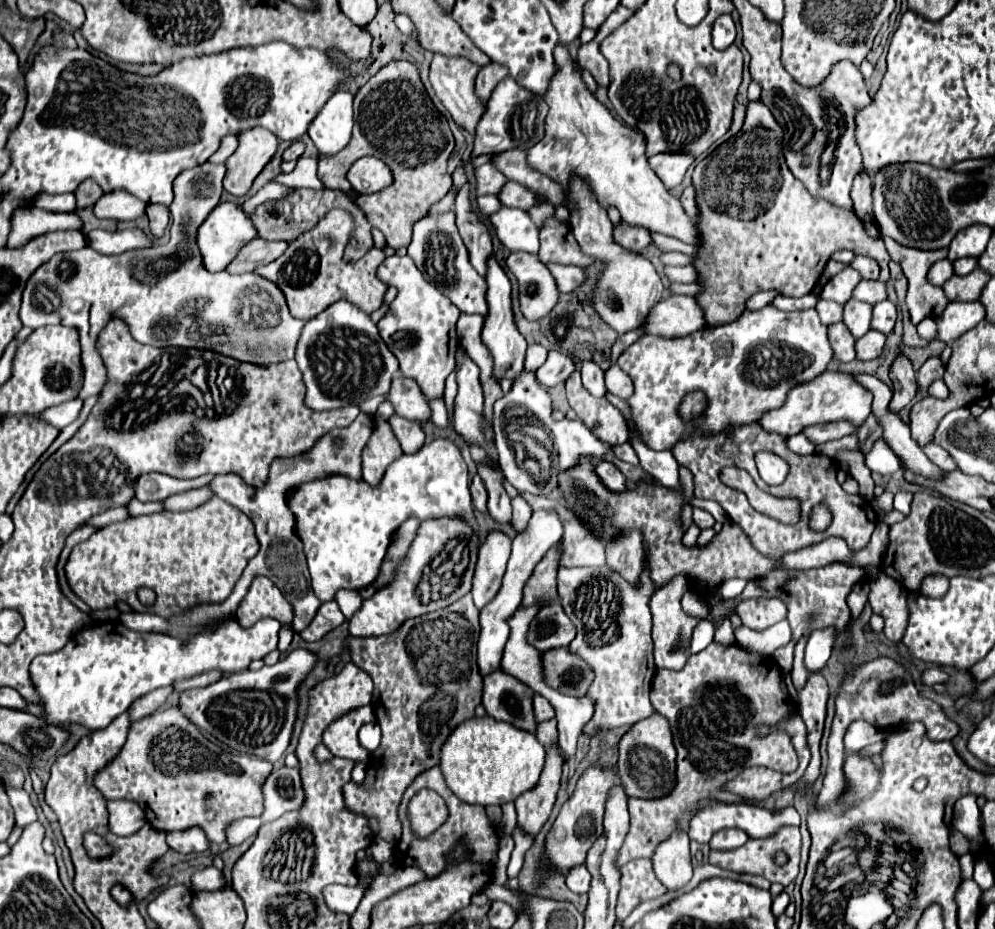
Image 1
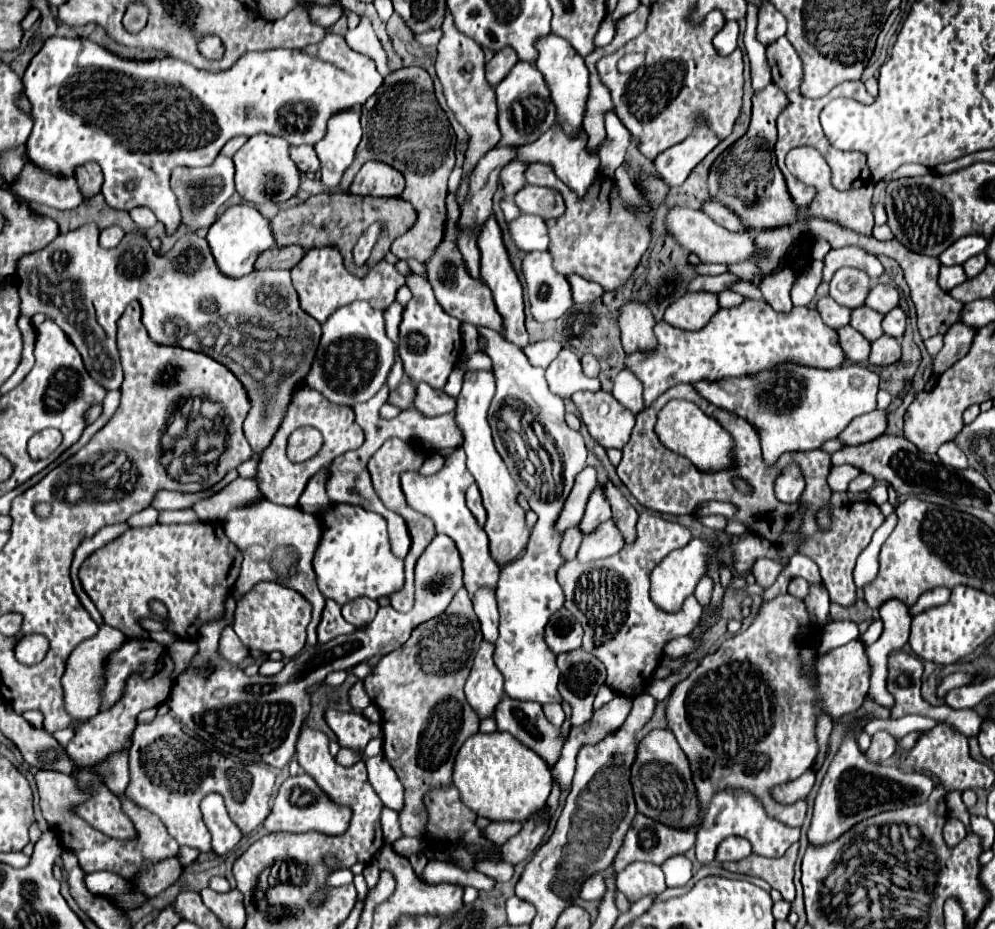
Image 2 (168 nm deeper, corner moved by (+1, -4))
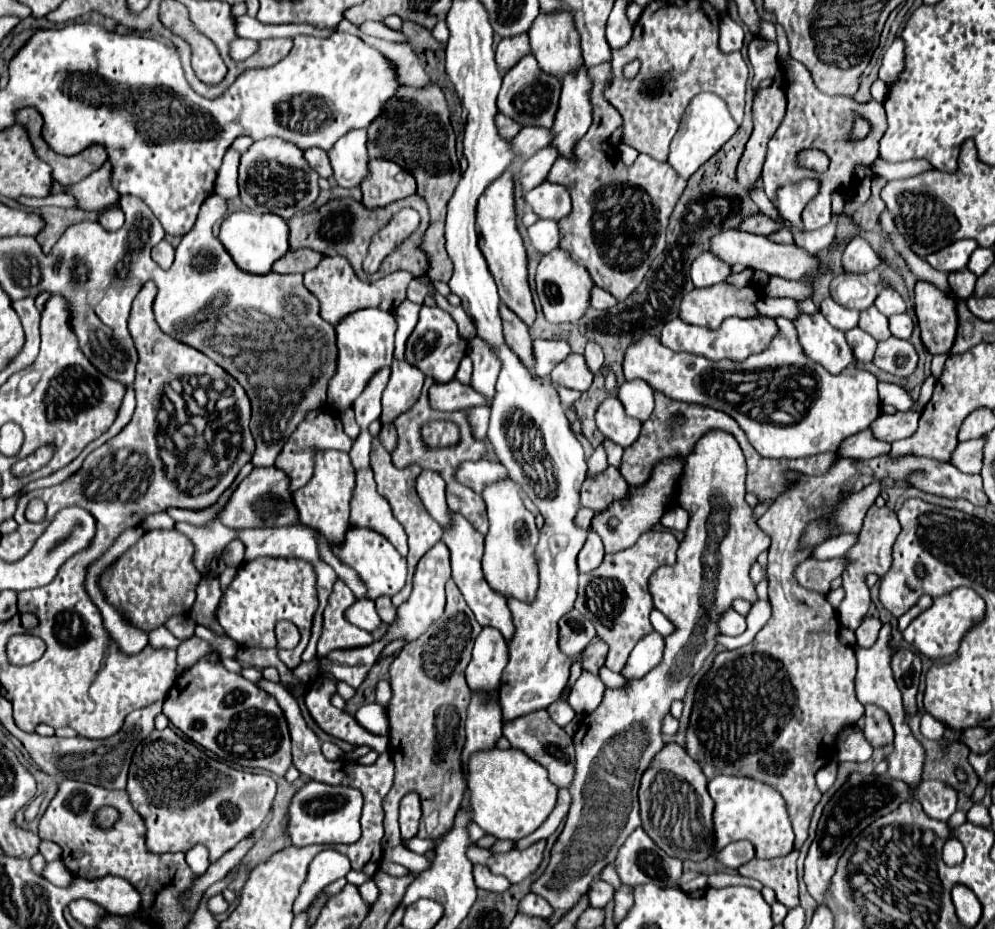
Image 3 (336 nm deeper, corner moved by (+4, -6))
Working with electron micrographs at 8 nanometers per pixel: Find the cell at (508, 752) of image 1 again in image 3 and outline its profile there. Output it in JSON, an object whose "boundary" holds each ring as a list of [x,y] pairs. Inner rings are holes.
{"boundary":[[[491,749],[469,759],[469,789],[473,821],[497,839],[517,841],[531,835],[555,809],[559,787],[549,783],[545,767],[517,749]]]}

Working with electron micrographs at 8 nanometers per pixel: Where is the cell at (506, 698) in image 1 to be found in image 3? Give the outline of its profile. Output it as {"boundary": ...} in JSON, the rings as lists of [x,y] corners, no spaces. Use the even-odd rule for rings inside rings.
{"boundary":[[[533,711],[529,715],[523,715],[521,719],[513,719],[509,723],[503,725],[503,735],[509,739],[513,749],[521,749],[525,755],[529,755],[531,759],[535,759],[537,763],[541,763],[547,771],[549,771],[549,779],[551,783],[555,783],[557,787],[565,787],[569,789],[571,781],[573,781],[573,739],[557,725],[553,723],[553,719],[549,717],[549,713],[543,711]]]}

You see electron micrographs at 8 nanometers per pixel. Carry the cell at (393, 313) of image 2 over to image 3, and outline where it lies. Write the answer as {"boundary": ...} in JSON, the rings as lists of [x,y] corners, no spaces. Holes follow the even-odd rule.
{"boundary":[[[405,301],[397,307],[395,311],[395,319],[397,319],[397,335],[395,335],[395,359],[403,359],[403,353],[405,353],[405,341],[407,337],[411,335],[413,327],[417,325],[417,319],[419,319],[419,311],[421,311],[421,305],[417,303],[411,303],[411,301]]]}

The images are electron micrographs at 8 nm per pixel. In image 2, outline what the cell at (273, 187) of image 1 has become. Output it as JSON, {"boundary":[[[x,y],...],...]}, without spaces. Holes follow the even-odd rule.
{"boundary":[[[344,109],[342,113],[334,113],[328,119],[324,139],[314,145],[320,159],[320,181],[324,187],[330,189],[338,185],[344,169],[352,163],[360,137],[362,129],[358,109]]]}

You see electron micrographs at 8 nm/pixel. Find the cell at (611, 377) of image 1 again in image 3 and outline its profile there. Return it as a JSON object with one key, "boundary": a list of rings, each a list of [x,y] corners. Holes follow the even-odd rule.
{"boundary":[[[641,379],[625,381],[619,387],[619,401],[623,403],[627,415],[635,417],[639,421],[649,419],[653,413],[653,407],[655,407],[653,389],[647,383],[643,383]]]}

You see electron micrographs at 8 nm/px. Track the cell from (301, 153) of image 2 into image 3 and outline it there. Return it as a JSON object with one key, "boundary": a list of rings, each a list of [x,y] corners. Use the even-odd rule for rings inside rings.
{"boundary":[[[307,149],[305,151],[305,159],[309,161],[309,165],[321,177],[331,177],[333,175],[333,169],[331,169],[331,163],[329,163],[329,157],[327,157],[327,151],[323,151],[323,149]]]}

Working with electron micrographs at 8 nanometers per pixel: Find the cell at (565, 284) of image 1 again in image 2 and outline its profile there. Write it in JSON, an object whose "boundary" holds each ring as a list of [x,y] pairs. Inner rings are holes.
{"boundary":[[[568,275],[568,283],[572,285],[572,299],[574,303],[590,303],[596,297],[600,297],[604,293],[604,289],[598,283],[586,281],[580,275]]]}

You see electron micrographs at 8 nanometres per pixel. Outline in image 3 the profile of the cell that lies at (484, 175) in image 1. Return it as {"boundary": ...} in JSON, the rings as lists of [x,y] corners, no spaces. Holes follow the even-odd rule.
{"boundary":[[[553,145],[543,147],[533,157],[529,157],[525,161],[525,165],[521,167],[521,181],[523,181],[525,189],[533,189],[539,183],[543,183],[545,175],[549,175],[549,167],[553,167],[557,157],[559,157],[559,151]]]}

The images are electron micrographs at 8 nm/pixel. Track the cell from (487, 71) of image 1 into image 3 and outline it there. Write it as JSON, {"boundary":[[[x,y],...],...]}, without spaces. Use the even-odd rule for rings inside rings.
{"boundary":[[[527,33],[503,39],[497,45],[497,59],[495,59],[499,71],[507,73],[519,59],[523,59],[529,53],[531,53],[531,47],[529,47],[529,35]]]}

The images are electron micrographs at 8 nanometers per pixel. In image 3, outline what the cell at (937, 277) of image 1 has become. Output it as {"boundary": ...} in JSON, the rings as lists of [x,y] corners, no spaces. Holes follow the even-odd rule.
{"boundary":[[[969,269],[957,271],[957,273],[951,273],[949,275],[949,287],[957,293],[959,299],[973,297],[975,281],[977,281],[977,275],[973,275],[973,271],[969,271]]]}

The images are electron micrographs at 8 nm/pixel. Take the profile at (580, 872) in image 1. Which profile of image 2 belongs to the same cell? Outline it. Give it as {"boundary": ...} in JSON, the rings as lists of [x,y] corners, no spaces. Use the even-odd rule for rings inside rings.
{"boundary":[[[596,873],[592,877],[588,877],[588,881],[584,881],[584,885],[580,887],[580,897],[588,899],[588,901],[598,901],[604,895],[604,877],[602,873]]]}

